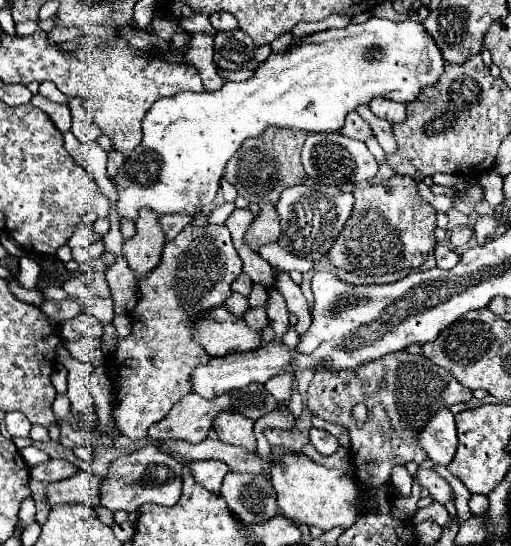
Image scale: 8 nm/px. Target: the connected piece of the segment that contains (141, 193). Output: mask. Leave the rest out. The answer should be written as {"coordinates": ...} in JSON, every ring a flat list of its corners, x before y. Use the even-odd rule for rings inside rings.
{"coordinates":[[370,17,366,23,362,25,348,25,344,29,326,29,326,31,318,31,318,33,312,33,312,35,306,35,298,41,292,41,290,47,284,51,284,53,270,53,270,57,258,65,258,69,254,69,254,75,246,81,240,81,240,83,224,83,218,91,204,91,204,93,178,93,174,97,164,97,164,99,158,99,152,109,148,109,146,117,142,119,142,131,144,131,144,137,140,141,140,145,132,151,132,155,126,159,124,163,124,171,122,175,116,175,116,189,118,189,118,215,120,219,128,217,128,219,136,219,138,217,138,209,142,207,150,207,154,209,158,215,166,215,166,213,188,213,188,215,194,215,200,211,200,207,212,203,216,191,220,189,220,179,222,179,222,171,228,163,228,159,242,147,242,143,250,137,258,137,266,127,270,125,276,125,276,127,290,127,290,129,302,129,302,131,308,131,308,133,326,133,326,131,340,131,342,125,344,125,344,119,350,111,354,111,358,105,368,105,370,99,374,97,386,97,386,99,392,99,392,101,414,101,414,97,418,97,418,93,424,89,424,87,430,87,430,85,436,85,440,73,444,69,444,59,440,55,440,49,436,47,434,39,426,33,426,29,422,27,422,23,414,21,414,19,406,19,406,21,388,21,388,19,380,19,380,17]]}

